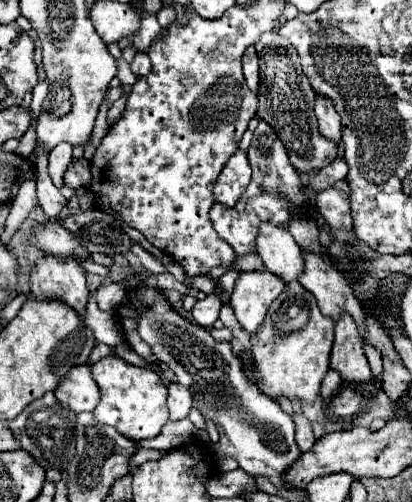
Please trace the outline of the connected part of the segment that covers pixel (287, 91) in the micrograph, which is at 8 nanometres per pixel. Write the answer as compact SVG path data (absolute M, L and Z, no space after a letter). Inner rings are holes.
M276 31L262 33L260 41L256 43L256 53L260 61L260 87L258 87L258 117L264 119L284 143L290 163L296 171L310 171L322 169L336 159L338 147L330 143L330 139L322 139L318 133L316 117L314 117L314 101L316 95L302 71L300 57L290 41L280 37ZM294 105L296 115L294 115ZM312 131L312 135L310 135Z

